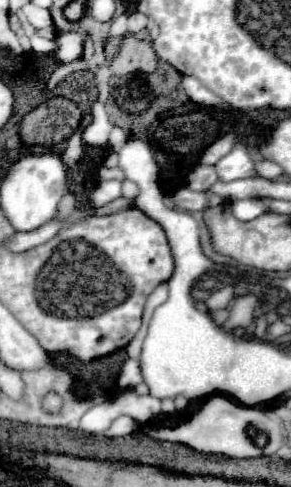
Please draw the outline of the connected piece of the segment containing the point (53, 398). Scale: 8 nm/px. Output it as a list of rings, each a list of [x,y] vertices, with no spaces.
[[[57,391],[45,393],[45,397],[43,397],[43,409],[45,409],[47,413],[57,415],[57,413],[61,411],[61,407],[63,407],[63,397],[61,397]]]

